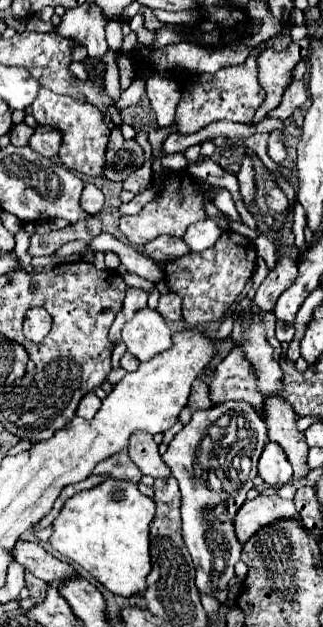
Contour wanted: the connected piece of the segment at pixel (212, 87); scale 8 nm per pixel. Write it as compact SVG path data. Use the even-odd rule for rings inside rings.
M251 53L245 63L223 67L217 73L201 73L193 77L193 83L187 77L177 77L183 83L183 99L177 107L175 121L179 125L179 131L189 135L199 131L201 127L217 121L217 119L229 119L239 123L249 123L253 119L253 113L259 109L259 105L265 99L265 91L261 89L257 81L257 59L255 53Z

